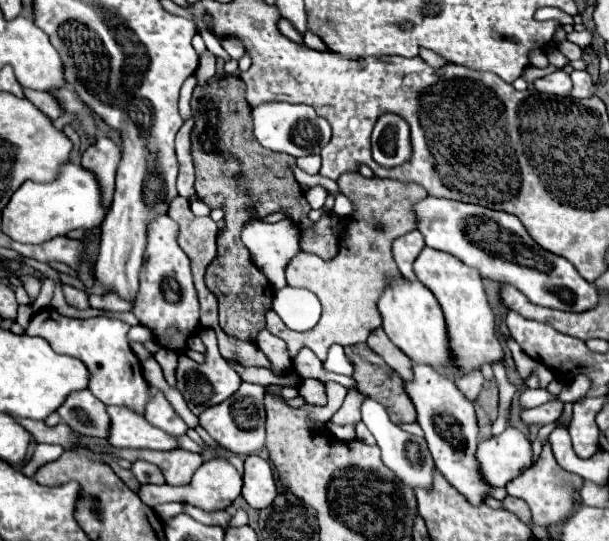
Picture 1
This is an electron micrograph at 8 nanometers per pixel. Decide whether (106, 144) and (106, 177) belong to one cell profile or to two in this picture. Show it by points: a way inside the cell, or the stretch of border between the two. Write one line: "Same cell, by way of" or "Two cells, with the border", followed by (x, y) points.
Same cell, by way of (109, 163)

